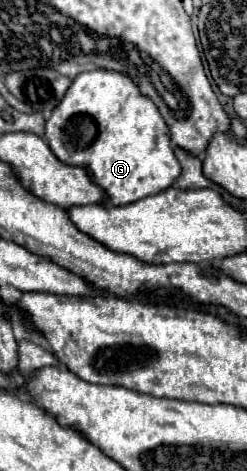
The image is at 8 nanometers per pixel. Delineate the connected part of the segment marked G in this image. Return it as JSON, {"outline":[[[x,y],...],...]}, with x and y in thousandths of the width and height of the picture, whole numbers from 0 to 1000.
{"outline":[[[377,146],[352,155],[320,155],[287,185],[271,189],[247,219],[215,231],[190,265],[182,295],[206,321],[271,350],[312,350],[360,359],[377,384],[425,401],[441,435],[522,435],[579,418],[668,406],[725,376],[733,350],[692,312],[684,270],[668,265],[644,231],[611,210],[595,210],[555,176],[482,151],[441,146]]]}

